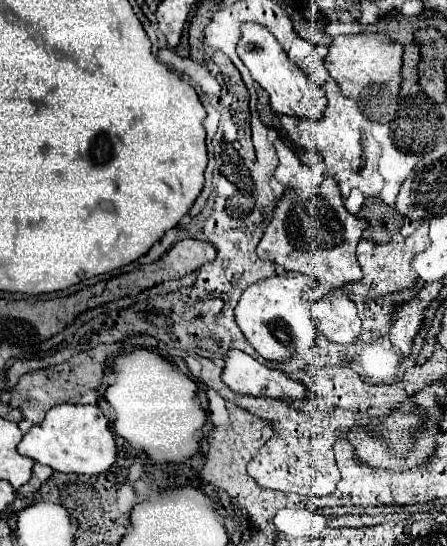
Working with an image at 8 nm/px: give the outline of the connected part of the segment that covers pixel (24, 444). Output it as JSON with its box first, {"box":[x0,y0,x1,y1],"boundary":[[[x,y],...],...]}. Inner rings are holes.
{"box":[18,404,116,476],"boundary":[[[60,404],[48,410],[44,422],[32,426],[32,430],[24,434],[18,444],[18,454],[46,464],[56,472],[94,476],[106,472],[116,462],[116,442],[108,420],[98,406]]]}

